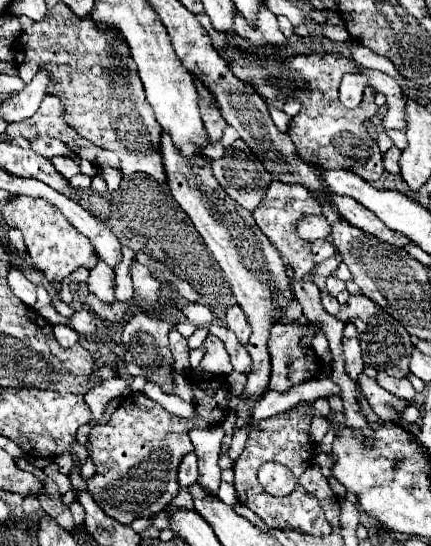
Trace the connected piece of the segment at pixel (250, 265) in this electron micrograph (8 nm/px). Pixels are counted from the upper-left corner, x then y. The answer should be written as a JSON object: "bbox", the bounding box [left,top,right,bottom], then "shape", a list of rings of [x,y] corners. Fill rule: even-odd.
{"bbox":[160,132,294,398],"shape":[[[162,132],[160,140],[162,148],[162,164],[166,166],[166,182],[174,196],[174,200],[182,206],[182,210],[190,216],[196,230],[204,238],[206,246],[212,250],[216,262],[226,272],[226,278],[232,286],[232,292],[238,300],[238,306],[244,310],[246,320],[252,328],[250,342],[246,344],[248,354],[252,358],[252,368],[246,372],[246,388],[240,398],[258,398],[268,390],[270,380],[270,352],[268,352],[268,338],[270,326],[274,322],[274,312],[278,308],[276,298],[292,298],[294,292],[288,286],[290,278],[286,274],[286,266],[278,250],[270,244],[264,232],[254,224],[252,212],[246,212],[240,204],[234,204],[226,190],[214,180],[210,168],[190,168],[174,142],[166,132]]]}

